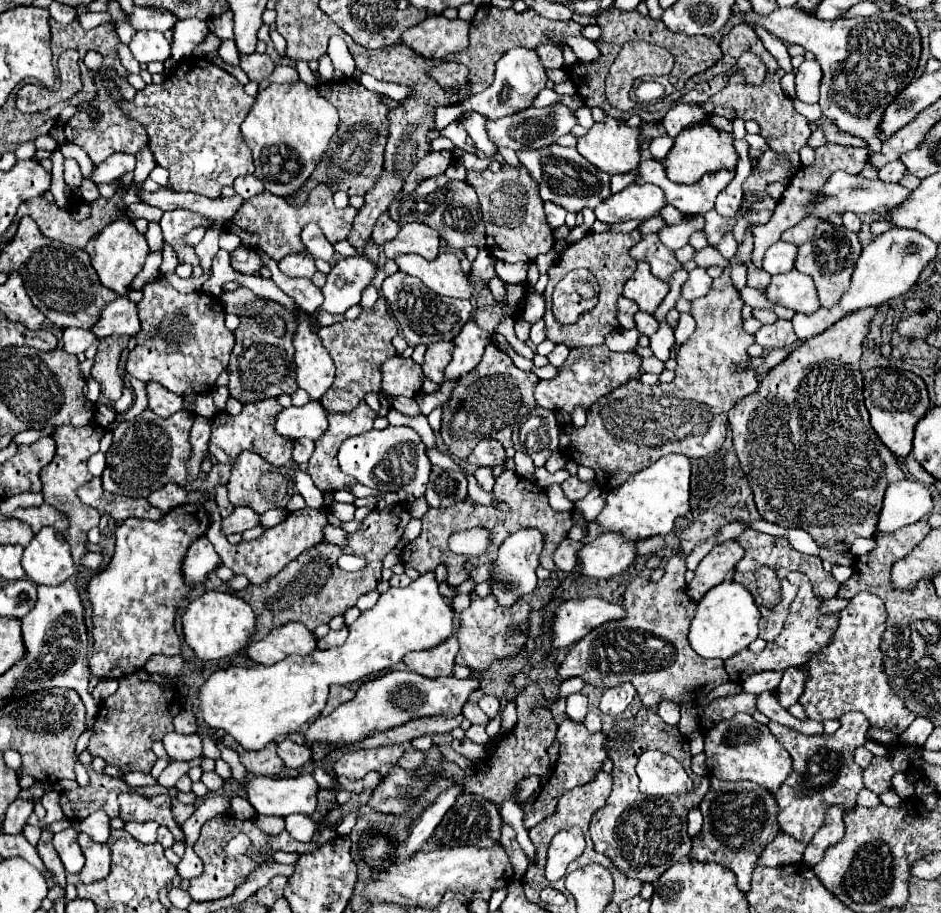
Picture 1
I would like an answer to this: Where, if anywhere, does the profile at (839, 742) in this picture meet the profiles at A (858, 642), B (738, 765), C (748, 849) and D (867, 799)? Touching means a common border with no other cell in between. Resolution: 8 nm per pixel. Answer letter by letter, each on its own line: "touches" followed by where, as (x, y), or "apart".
A: touches (860, 712)
B: touches (785, 751)
C: touches (778, 812)
D: touches (856, 797)

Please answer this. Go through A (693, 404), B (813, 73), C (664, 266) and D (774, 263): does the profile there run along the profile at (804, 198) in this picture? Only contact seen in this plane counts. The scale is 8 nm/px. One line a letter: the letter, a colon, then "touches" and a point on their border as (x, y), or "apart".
A: touches (753, 241)
B: apart
C: apart
D: touches (765, 251)

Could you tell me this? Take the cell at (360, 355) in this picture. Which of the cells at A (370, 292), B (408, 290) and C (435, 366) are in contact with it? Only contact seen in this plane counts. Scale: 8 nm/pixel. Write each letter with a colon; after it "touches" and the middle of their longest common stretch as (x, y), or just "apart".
A: touches (373, 306)
B: touches (392, 313)
C: apart

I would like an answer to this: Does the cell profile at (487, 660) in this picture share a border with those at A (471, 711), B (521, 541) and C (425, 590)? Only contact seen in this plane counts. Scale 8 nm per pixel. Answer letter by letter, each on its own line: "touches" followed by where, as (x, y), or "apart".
A: apart
B: touches (503, 604)
C: touches (458, 624)

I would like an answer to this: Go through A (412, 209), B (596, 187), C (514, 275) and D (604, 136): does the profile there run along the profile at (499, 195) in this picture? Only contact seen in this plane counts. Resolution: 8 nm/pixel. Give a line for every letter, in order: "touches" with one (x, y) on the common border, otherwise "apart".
A: touches (480, 210)
B: touches (535, 181)
C: touches (512, 263)
D: apart

